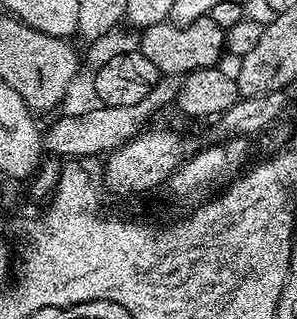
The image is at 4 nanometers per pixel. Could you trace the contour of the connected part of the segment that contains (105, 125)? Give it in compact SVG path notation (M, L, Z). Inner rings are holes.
M184 73L162 74L145 99L135 103L133 107L94 107L88 113L75 113L72 117L59 117L45 133L45 149L49 154L60 153L63 159L88 159L94 153L108 154L138 136L140 129L151 117L167 105L178 100L181 87L186 81Z

